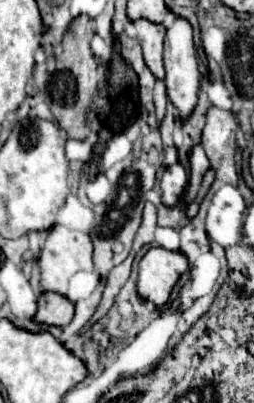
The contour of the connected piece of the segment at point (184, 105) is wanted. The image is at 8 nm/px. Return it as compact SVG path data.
M176 17L172 27L166 33L166 41L164 41L164 67L166 67L166 93L170 97L170 103L178 111L178 119L184 121L184 119L188 119L192 115L192 111L196 107L200 73L198 73L196 49L194 49L194 41L192 41L192 27L182 17Z

